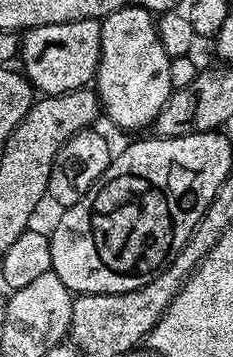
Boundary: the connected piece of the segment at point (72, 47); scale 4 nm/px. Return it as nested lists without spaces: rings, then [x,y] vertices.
[[[93,18],[45,24],[22,35],[19,58],[22,73],[40,95],[64,94],[90,87],[99,70],[101,56],[101,28]]]

